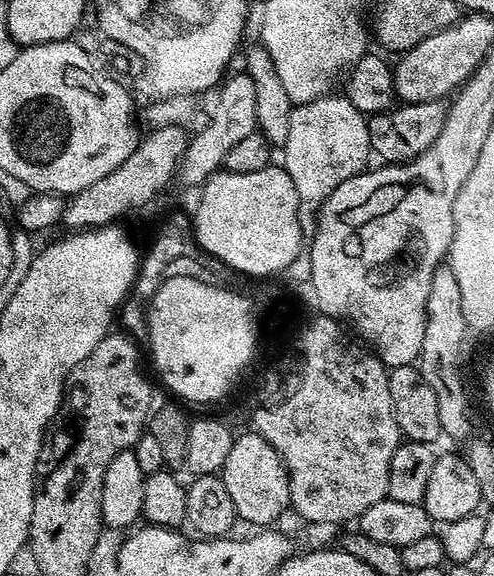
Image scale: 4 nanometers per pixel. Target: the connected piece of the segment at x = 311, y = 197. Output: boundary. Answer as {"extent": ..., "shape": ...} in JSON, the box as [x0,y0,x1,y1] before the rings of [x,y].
{"extent":[281,94,372,237],"shape":[[[330,94],[315,101],[294,105],[289,118],[289,135],[281,159],[286,173],[297,189],[297,220],[304,237],[314,237],[316,220],[325,200],[338,184],[361,174],[372,157],[366,115],[341,94]]]}

